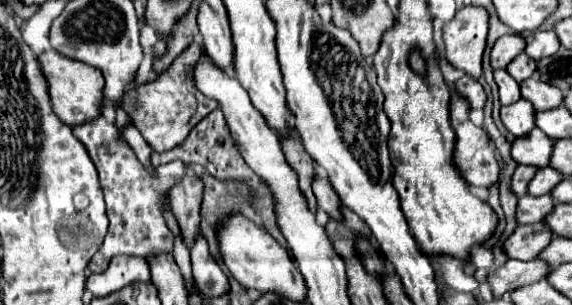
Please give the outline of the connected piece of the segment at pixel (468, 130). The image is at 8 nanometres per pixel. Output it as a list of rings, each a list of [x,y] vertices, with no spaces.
[[[451,88],[451,104],[449,104],[449,112],[451,112],[451,126],[457,134],[457,144],[455,144],[455,164],[459,166],[463,178],[471,184],[471,186],[479,186],[479,188],[491,188],[493,184],[497,184],[499,174],[501,174],[501,164],[495,158],[495,150],[491,146],[491,138],[489,134],[481,128],[475,126],[469,120],[469,100],[465,100],[465,96],[457,96],[455,88]]]

